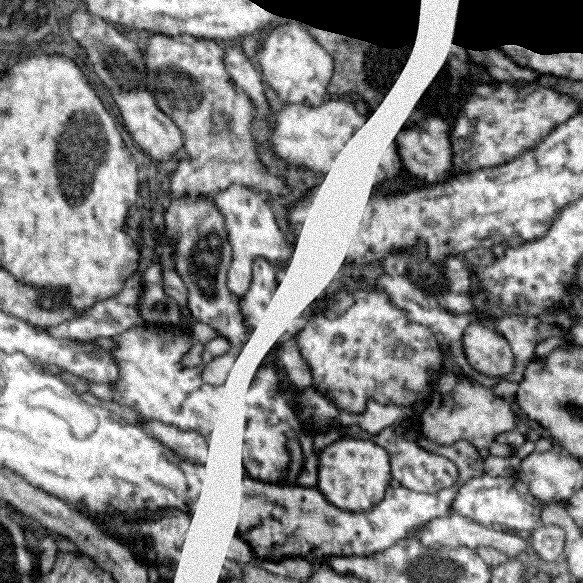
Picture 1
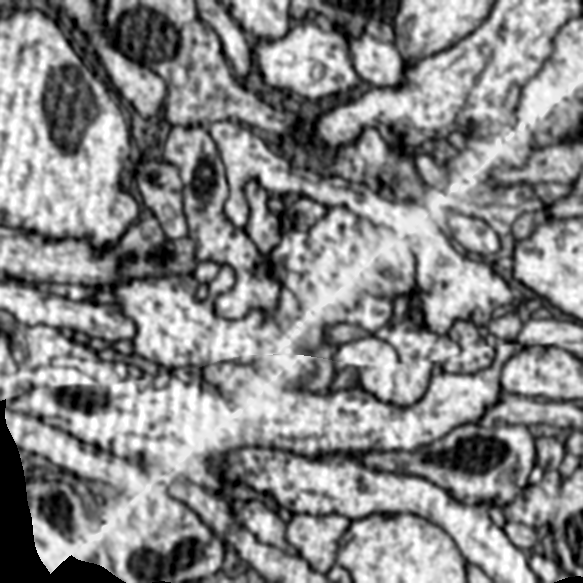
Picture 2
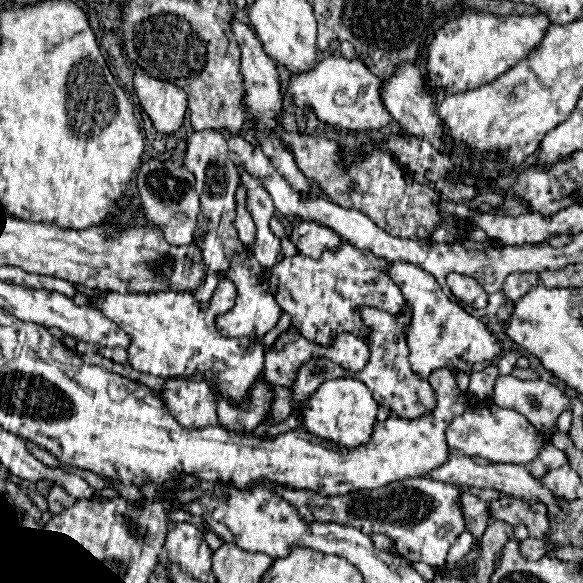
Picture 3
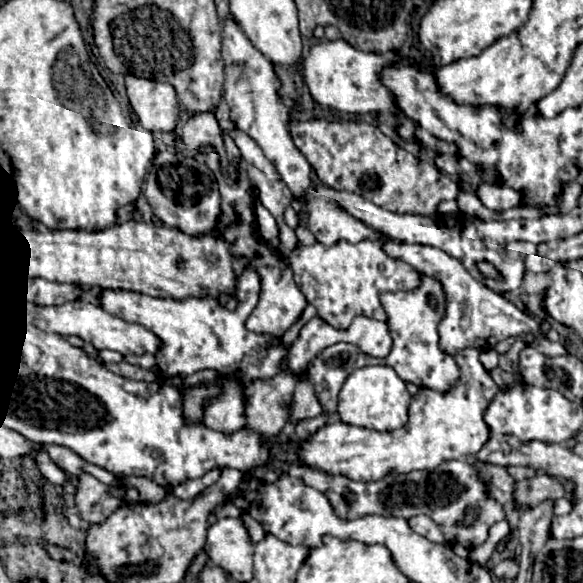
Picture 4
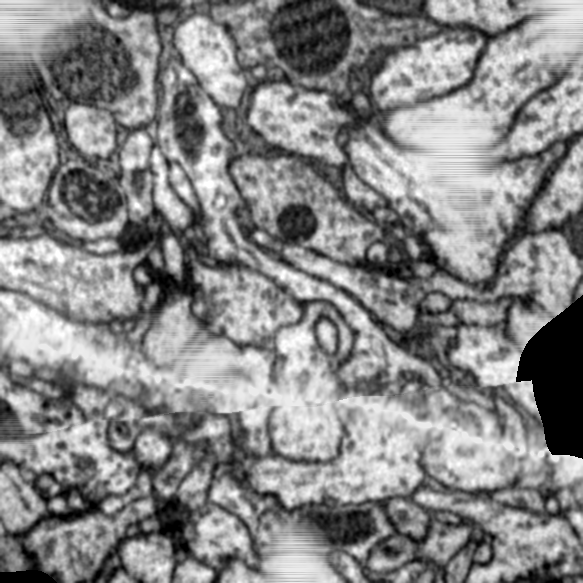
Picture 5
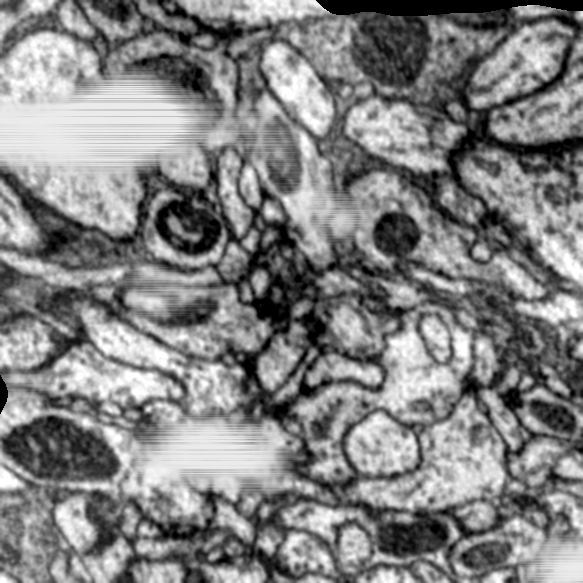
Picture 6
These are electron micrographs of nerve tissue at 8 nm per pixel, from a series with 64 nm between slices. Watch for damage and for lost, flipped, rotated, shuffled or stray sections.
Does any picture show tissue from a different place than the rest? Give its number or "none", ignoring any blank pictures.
none

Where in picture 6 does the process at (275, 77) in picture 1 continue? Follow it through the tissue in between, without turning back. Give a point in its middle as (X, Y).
(292, 79)

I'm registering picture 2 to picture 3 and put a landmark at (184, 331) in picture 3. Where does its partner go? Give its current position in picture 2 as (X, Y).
(189, 318)

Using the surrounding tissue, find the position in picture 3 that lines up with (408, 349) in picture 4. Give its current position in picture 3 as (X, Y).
(380, 364)

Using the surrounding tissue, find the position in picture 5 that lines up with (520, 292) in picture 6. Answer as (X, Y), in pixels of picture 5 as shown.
(414, 293)

